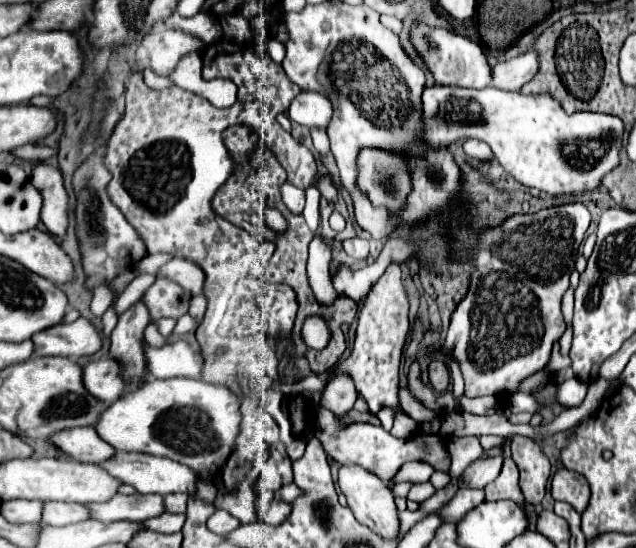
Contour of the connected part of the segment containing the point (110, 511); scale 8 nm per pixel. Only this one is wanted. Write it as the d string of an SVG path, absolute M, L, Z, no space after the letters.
M116 495L106 503L90 503L92 519L110 523L110 521L148 521L166 513L162 495Z

